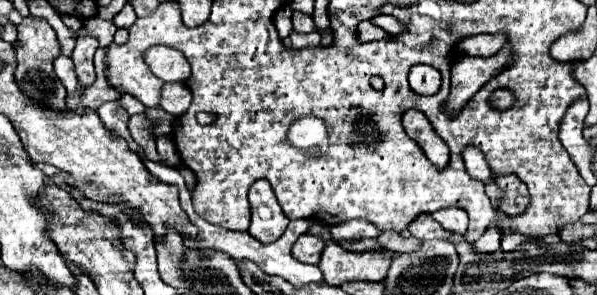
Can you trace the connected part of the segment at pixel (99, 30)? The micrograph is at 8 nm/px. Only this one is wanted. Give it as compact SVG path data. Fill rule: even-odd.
M93 16L93 20L85 20L83 26L87 28L87 32L89 32L91 36L95 36L95 38L99 40L99 46L103 46L103 48L107 48L107 46L113 42L113 36L115 36L115 32L117 32L117 28L115 28L113 22L101 20L101 18L97 18L97 16Z

